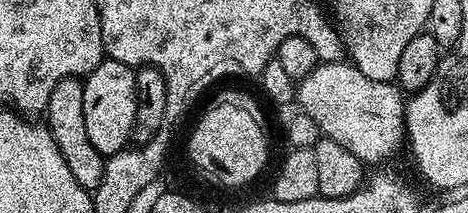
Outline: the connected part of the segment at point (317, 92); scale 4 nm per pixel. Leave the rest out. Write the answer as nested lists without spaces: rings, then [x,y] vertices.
[[[345,60],[320,63],[296,85],[296,105],[316,119],[323,137],[332,139],[367,166],[386,161],[406,141],[406,101],[397,84],[368,79]]]

